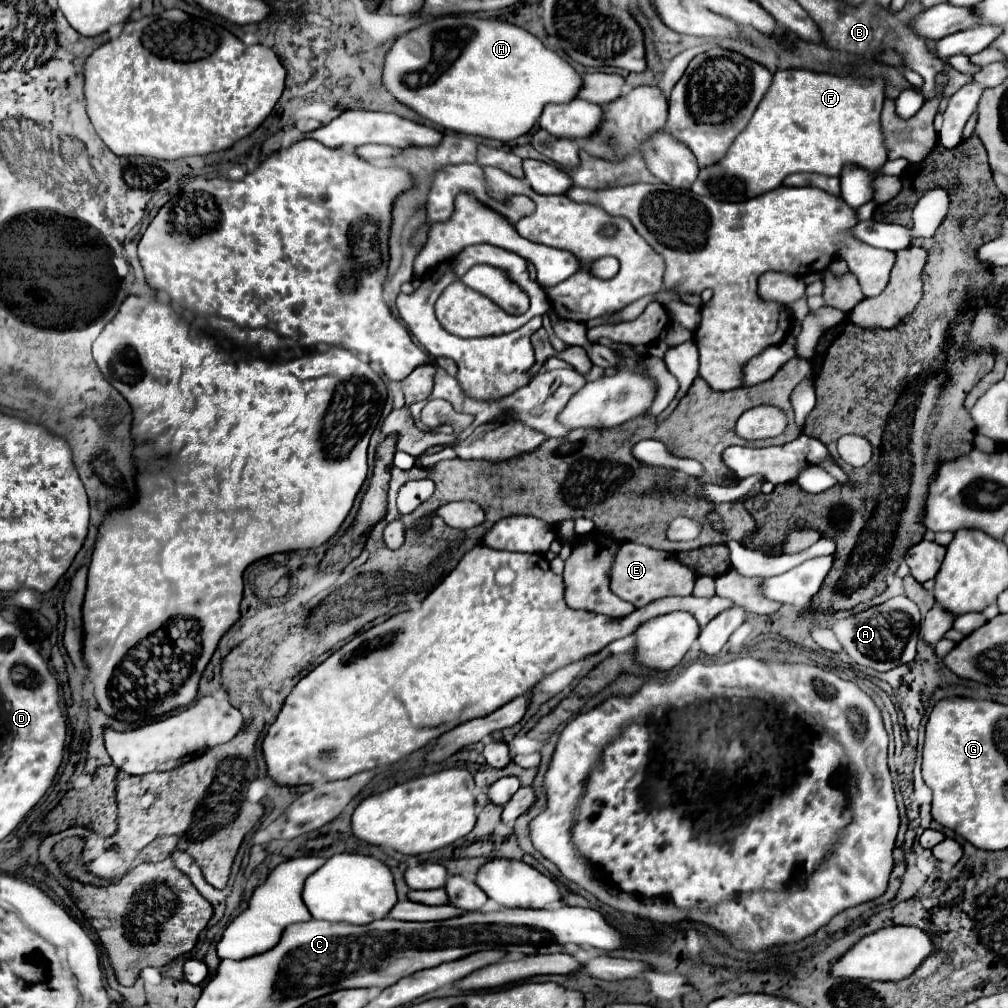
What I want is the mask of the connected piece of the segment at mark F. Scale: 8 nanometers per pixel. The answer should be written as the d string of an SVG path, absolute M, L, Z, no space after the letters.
M781 70L773 76L773 82L759 102L747 128L735 138L727 154L719 164L701 168L699 178L693 182L691 190L699 196L711 196L721 202L743 202L765 194L785 180L785 176L799 172L841 176L843 166L853 164L867 172L879 172L887 162L887 152L883 146L883 134L879 126L879 114L885 100L883 82L863 80L863 78L841 78L831 74L817 74L809 70Z

